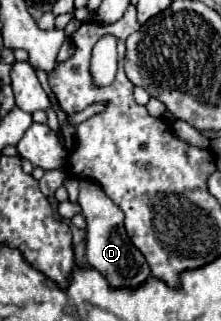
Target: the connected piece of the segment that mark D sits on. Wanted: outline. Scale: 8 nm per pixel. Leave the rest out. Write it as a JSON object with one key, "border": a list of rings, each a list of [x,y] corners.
{"border":[[[91,179],[79,181],[79,205],[81,213],[87,221],[87,261],[93,269],[97,269],[113,287],[137,287],[143,283],[151,269],[147,269],[147,261],[143,253],[129,241],[123,225],[121,209],[105,195],[101,185]]]}

